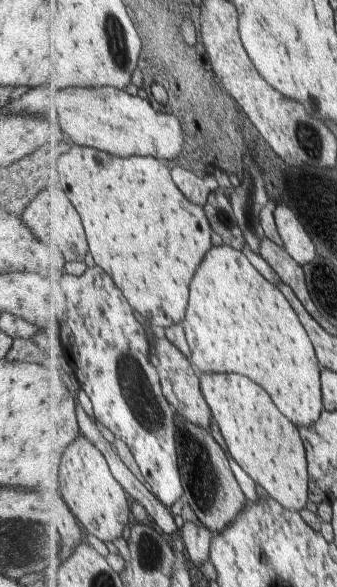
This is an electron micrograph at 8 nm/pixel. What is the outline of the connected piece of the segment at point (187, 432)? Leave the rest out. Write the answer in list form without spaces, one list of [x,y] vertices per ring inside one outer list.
[[[175,412],[180,473],[184,485],[184,496],[189,501],[192,511],[202,525],[212,531],[213,535],[222,534],[246,511],[248,500],[235,479],[231,463],[223,451],[223,447],[213,439],[211,434],[188,419]]]

